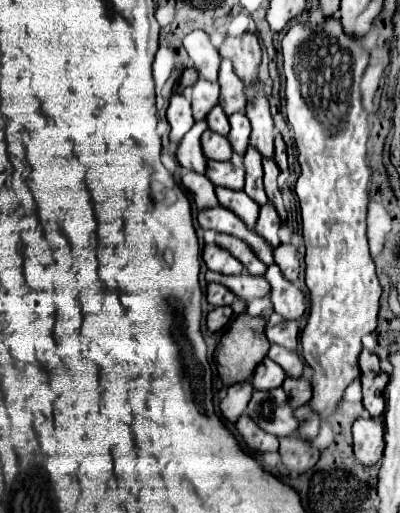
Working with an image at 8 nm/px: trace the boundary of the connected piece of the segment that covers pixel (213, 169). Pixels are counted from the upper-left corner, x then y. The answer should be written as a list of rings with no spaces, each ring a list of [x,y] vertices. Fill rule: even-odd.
[[[237,153],[232,154],[229,161],[208,161],[206,177],[220,187],[240,191],[244,187],[243,159]]]

